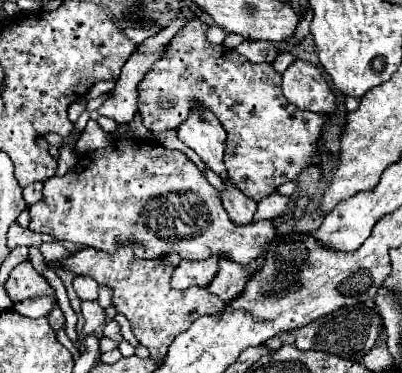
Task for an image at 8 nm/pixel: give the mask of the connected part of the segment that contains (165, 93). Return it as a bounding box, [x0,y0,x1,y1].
[138,20,324,202]

